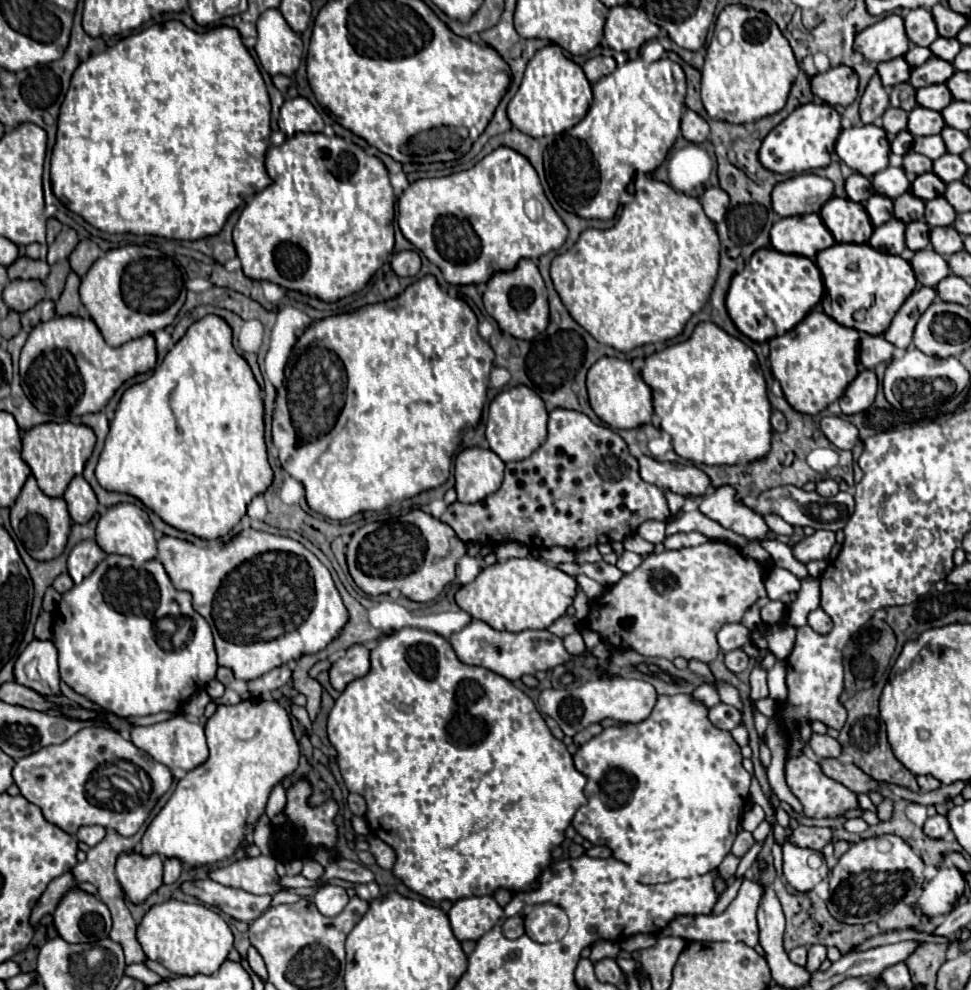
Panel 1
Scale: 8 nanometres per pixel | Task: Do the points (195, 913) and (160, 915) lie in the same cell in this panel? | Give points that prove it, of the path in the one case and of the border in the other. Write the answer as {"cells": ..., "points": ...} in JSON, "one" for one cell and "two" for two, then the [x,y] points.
{"cells":"one","points":[[179,916]]}

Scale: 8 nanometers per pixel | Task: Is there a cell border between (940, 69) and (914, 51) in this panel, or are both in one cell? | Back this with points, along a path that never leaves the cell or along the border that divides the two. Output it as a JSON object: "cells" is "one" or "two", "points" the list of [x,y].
{"cells":"two","points":[[912,69],[917,68],[917,66],[922,66],[927,60],[929,60],[929,58],[931,58],[931,56],[934,55]]}

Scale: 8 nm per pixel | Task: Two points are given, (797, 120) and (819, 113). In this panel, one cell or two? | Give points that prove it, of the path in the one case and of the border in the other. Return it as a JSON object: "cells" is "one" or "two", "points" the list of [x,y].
{"cells":"one","points":[[808,122]]}

